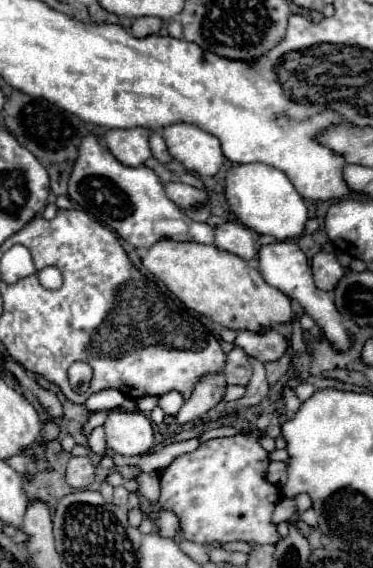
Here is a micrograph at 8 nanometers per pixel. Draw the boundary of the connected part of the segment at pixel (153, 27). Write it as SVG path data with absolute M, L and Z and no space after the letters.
M141 16L141 18L135 18L133 20L131 34L135 38L145 38L145 36L151 36L151 34L159 34L161 26L163 26L163 18L157 18L157 16Z

